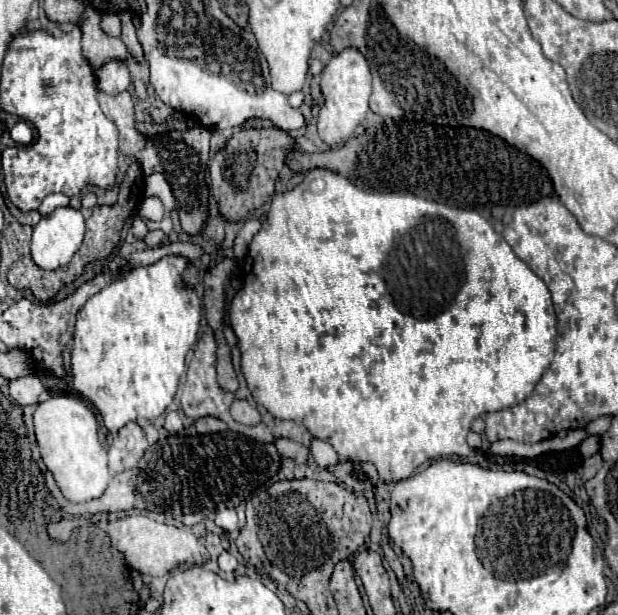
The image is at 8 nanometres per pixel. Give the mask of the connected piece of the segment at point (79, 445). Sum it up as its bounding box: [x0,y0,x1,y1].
[34,395,120,503]

